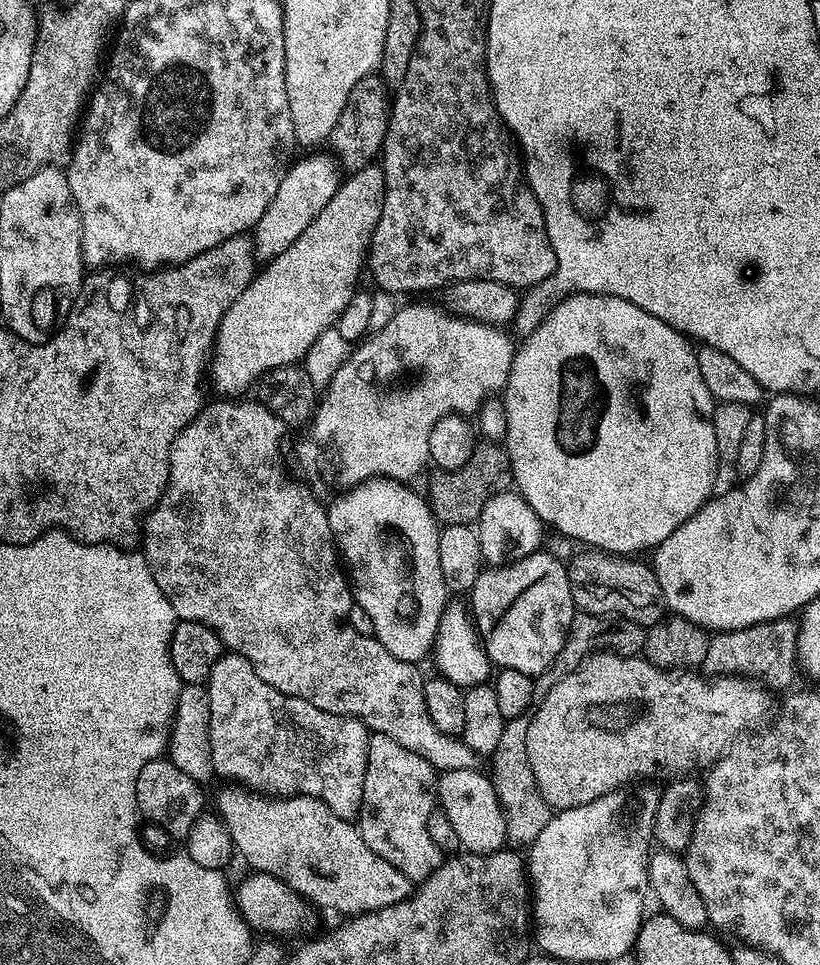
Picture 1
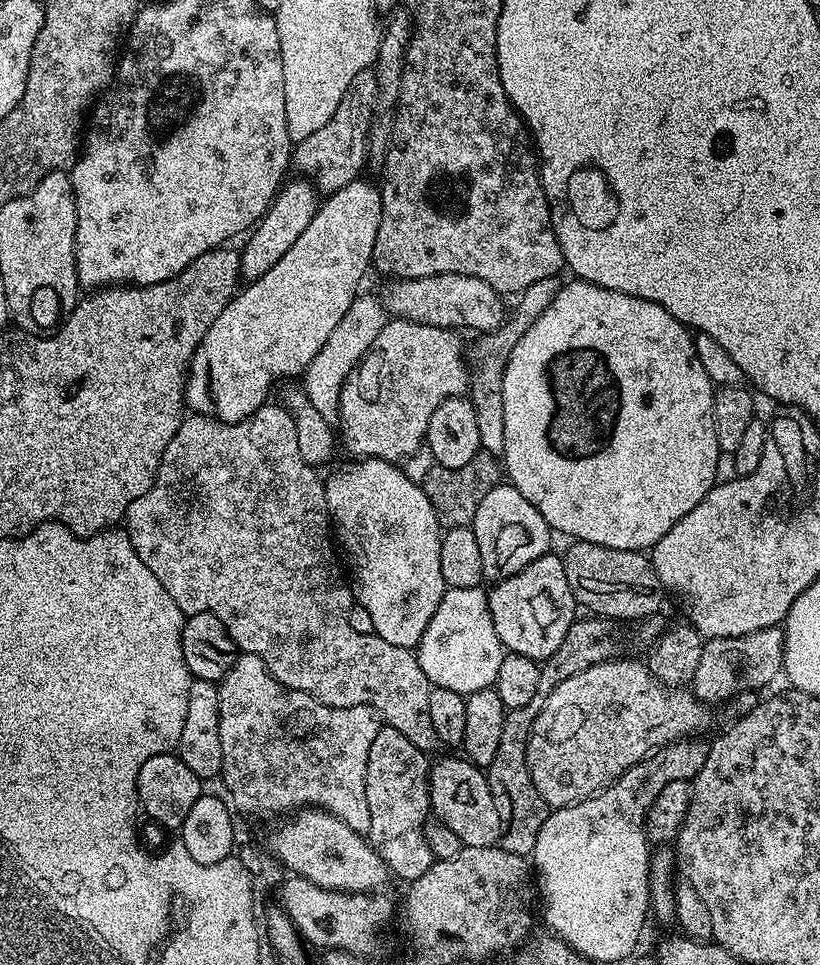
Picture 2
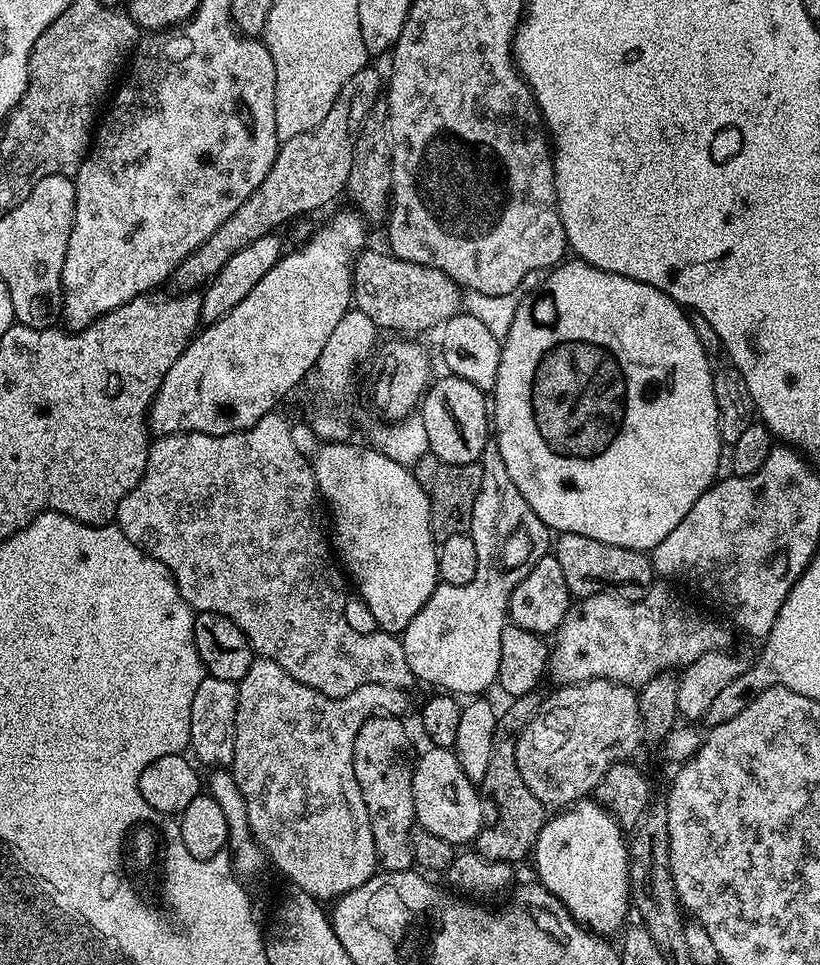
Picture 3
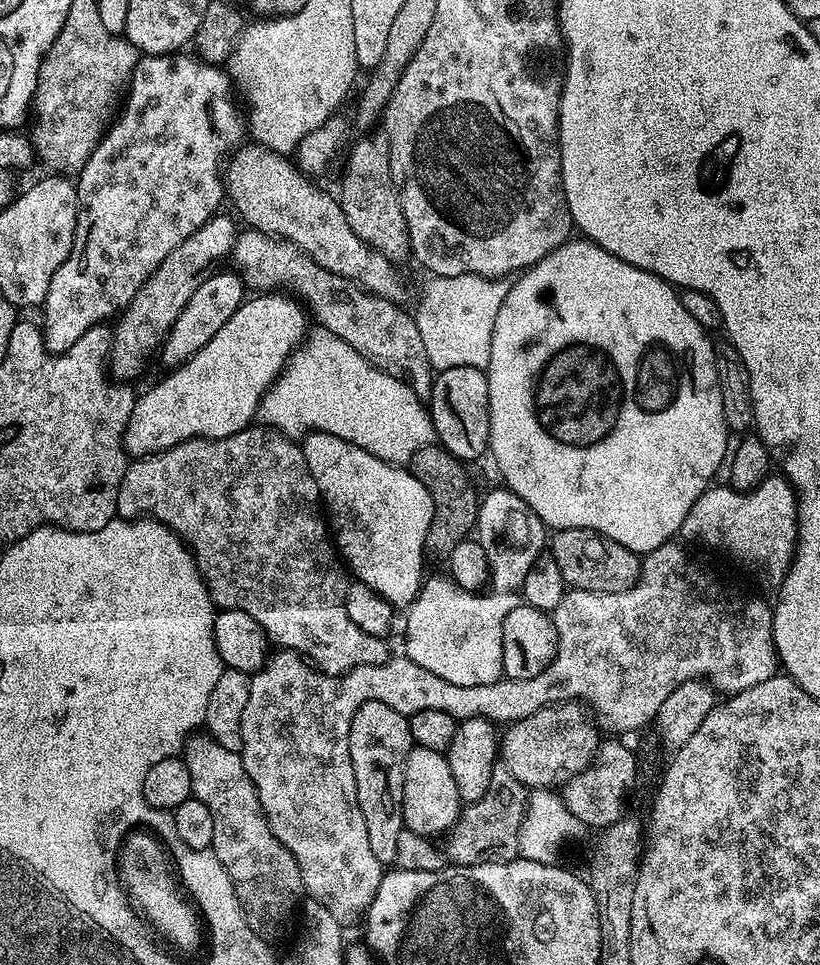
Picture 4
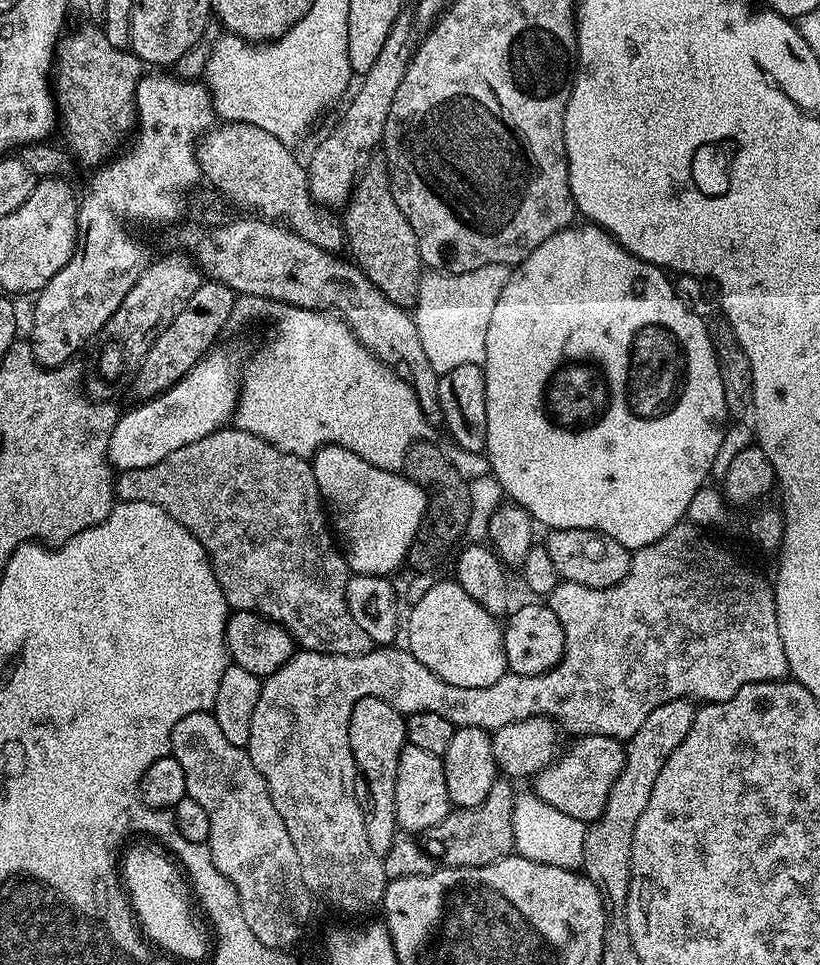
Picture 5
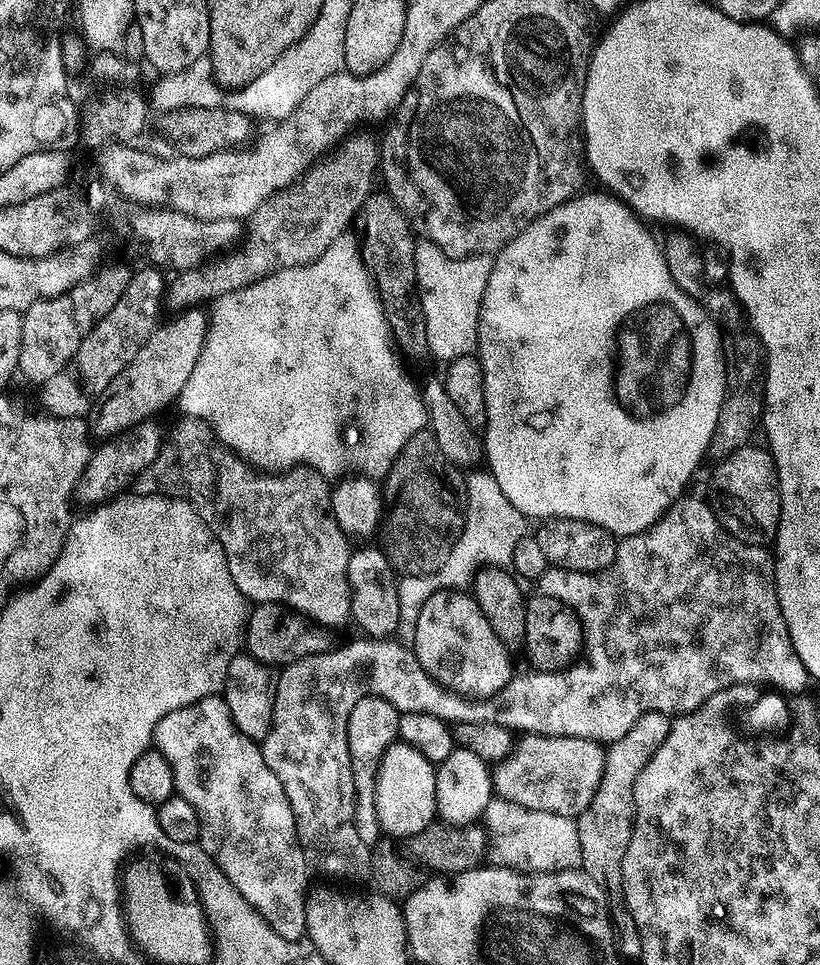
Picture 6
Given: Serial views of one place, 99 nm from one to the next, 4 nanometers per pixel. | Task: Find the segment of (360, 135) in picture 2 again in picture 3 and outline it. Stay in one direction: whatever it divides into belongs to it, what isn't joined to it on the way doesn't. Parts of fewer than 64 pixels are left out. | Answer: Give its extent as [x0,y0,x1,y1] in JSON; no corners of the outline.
[174,66,382,290]

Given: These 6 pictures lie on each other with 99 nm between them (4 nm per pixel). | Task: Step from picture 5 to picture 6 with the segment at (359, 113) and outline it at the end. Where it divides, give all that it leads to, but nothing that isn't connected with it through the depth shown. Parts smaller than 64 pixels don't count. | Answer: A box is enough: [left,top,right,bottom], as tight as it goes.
[170,131,380,310]

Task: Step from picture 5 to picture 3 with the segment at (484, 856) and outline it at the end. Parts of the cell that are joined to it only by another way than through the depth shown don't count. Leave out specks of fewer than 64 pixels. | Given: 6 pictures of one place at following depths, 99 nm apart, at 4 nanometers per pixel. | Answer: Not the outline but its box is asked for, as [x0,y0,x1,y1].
[475,691,546,862]

